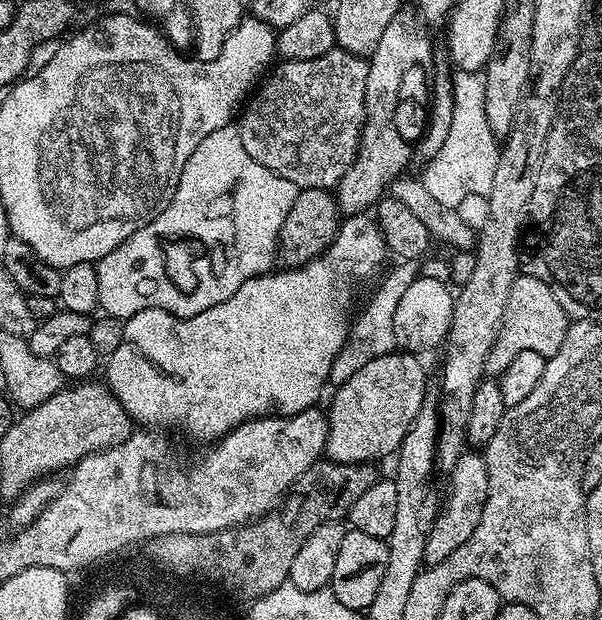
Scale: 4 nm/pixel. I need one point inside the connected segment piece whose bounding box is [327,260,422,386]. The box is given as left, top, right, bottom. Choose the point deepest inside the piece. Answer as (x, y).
(371, 336)

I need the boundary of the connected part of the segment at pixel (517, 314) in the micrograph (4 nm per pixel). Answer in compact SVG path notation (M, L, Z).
M517 275L514 286L510 286L510 298L506 298L506 314L500 323L500 333L486 358L485 373L498 378L522 350L534 350L545 358L558 354L558 346L562 346L562 338L566 338L569 323L566 310L562 310L558 298L554 298L554 290L550 290L546 282L538 282L533 276Z

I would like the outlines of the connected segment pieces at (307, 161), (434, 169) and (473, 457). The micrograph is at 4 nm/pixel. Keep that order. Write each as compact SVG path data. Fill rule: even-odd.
M338 47L322 54L322 58L310 58L310 62L286 60L277 63L259 81L258 87L247 97L239 113L238 127L246 154L250 154L254 162L266 166L266 170L294 182L297 189L335 189L344 171L354 162L356 151L360 149L367 73L368 60L365 57L355 56Z
M483 71L461 72L452 76L454 94L454 118L450 118L450 132L442 146L427 161L422 173L426 190L430 190L442 206L454 208L458 202L470 198L470 194L490 194L490 185L494 183L494 170L498 166L501 145L486 122L486 78Z
M465 450L452 467L452 471L447 473L446 480L448 497L445 498L436 521L433 524L431 521L428 528L428 541L424 547L423 558L425 565L437 564L442 562L442 558L454 554L454 550L458 550L458 546L462 546L462 542L466 542L466 538L474 534L478 522L482 522L482 510L488 493L488 475L483 455L476 450Z

